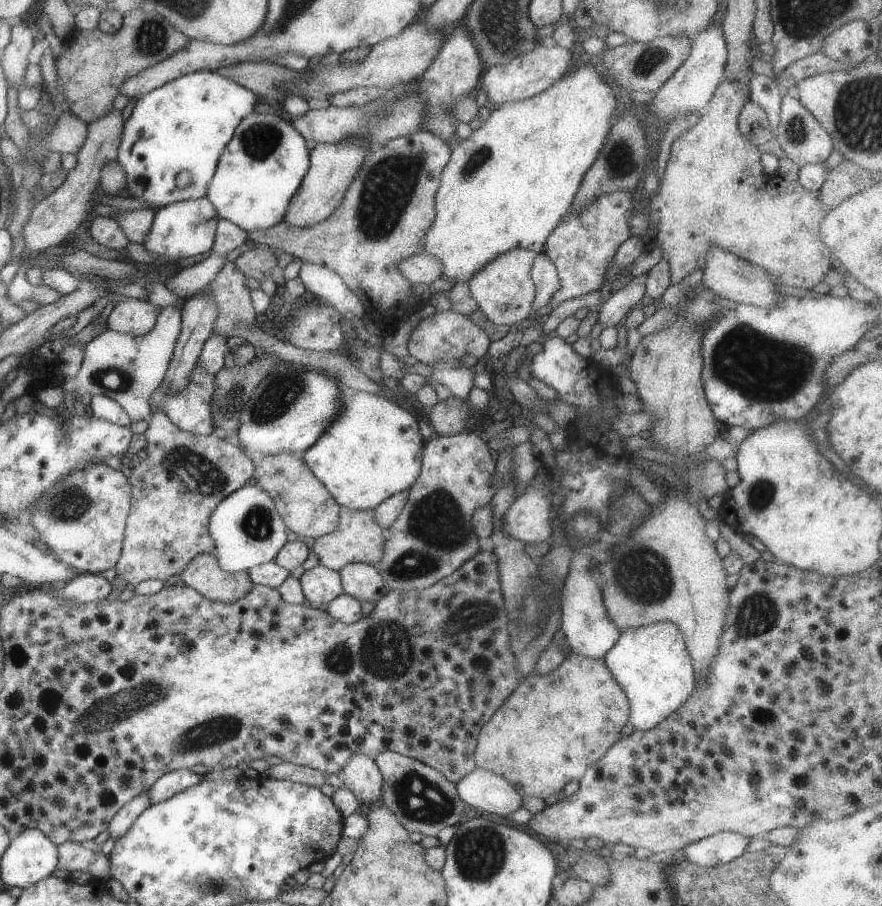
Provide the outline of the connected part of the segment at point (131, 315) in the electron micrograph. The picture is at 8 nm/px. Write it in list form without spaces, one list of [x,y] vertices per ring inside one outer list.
[[[128,297],[112,309],[106,320],[106,326],[108,330],[130,336],[148,334],[156,326],[160,311],[150,301]]]

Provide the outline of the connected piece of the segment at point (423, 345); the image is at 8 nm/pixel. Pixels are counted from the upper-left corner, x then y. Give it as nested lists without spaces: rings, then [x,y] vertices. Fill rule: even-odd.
[[[444,310],[421,320],[412,330],[408,350],[412,358],[426,364],[436,364],[440,358],[459,358],[474,354],[481,359],[487,355],[492,341],[486,331],[480,328],[469,316]]]

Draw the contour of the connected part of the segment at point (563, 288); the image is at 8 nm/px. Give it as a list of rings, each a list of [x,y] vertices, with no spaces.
[[[618,190],[598,196],[580,214],[566,212],[554,232],[548,236],[542,254],[546,255],[557,268],[560,290],[550,298],[550,308],[556,308],[564,300],[584,296],[603,286],[608,264],[616,250],[631,237],[628,218],[633,212],[633,197],[627,190]]]

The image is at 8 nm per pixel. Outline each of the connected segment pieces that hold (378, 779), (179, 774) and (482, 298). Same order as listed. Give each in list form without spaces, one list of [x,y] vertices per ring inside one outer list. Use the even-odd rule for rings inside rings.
[[[364,754],[350,756],[340,775],[346,788],[360,804],[374,805],[380,802],[383,776],[375,760]]]
[[[178,769],[166,773],[149,788],[150,802],[152,804],[164,802],[189,786],[198,784],[200,780],[202,780],[202,775],[194,773],[192,769]]]
[[[522,248],[504,252],[467,281],[472,298],[479,306],[478,311],[484,313],[494,324],[513,328],[533,317],[532,303],[536,296],[536,285],[530,276],[536,255],[534,251]]]

